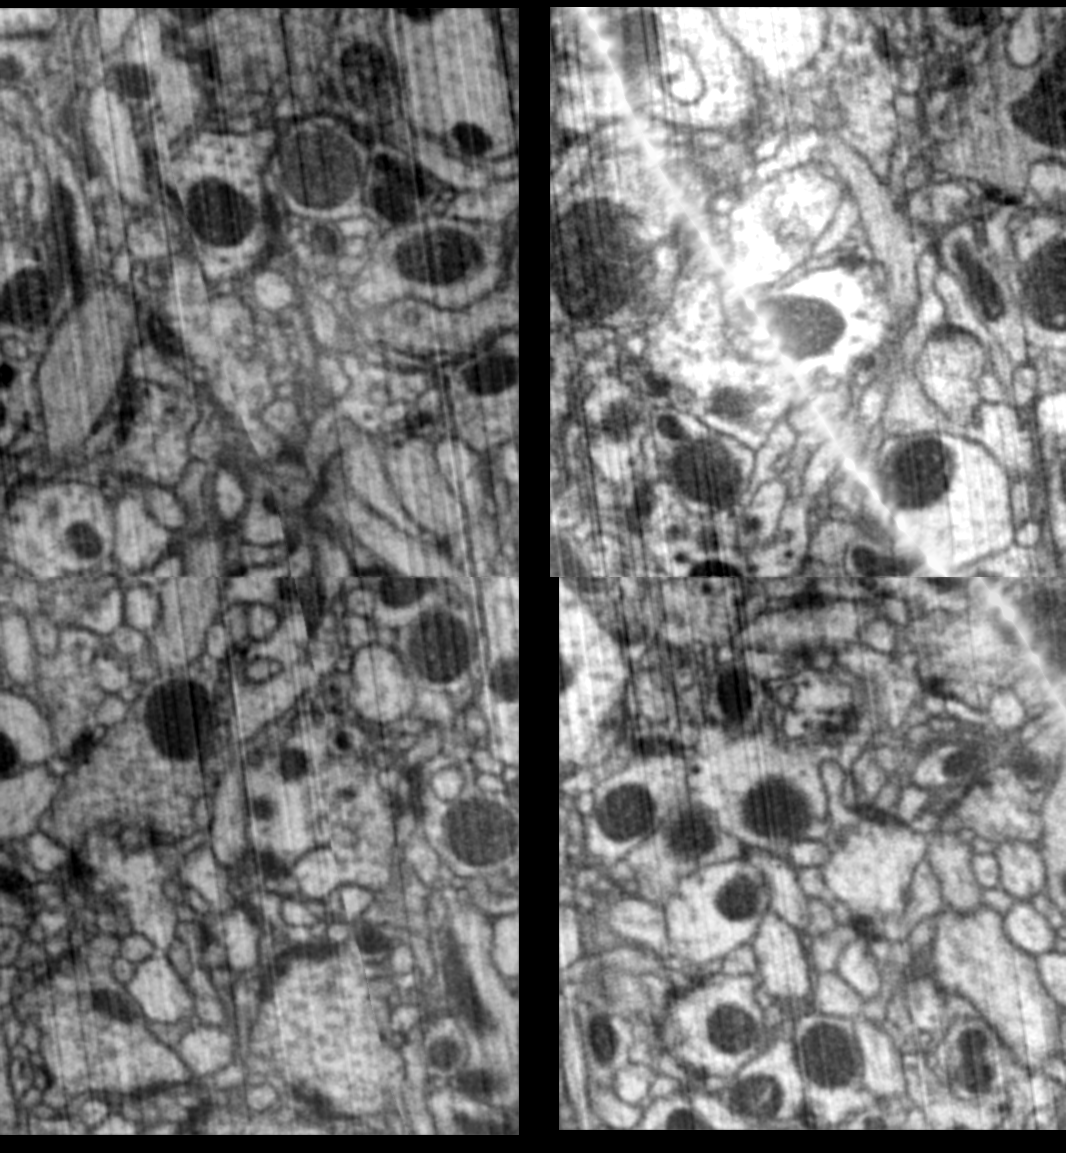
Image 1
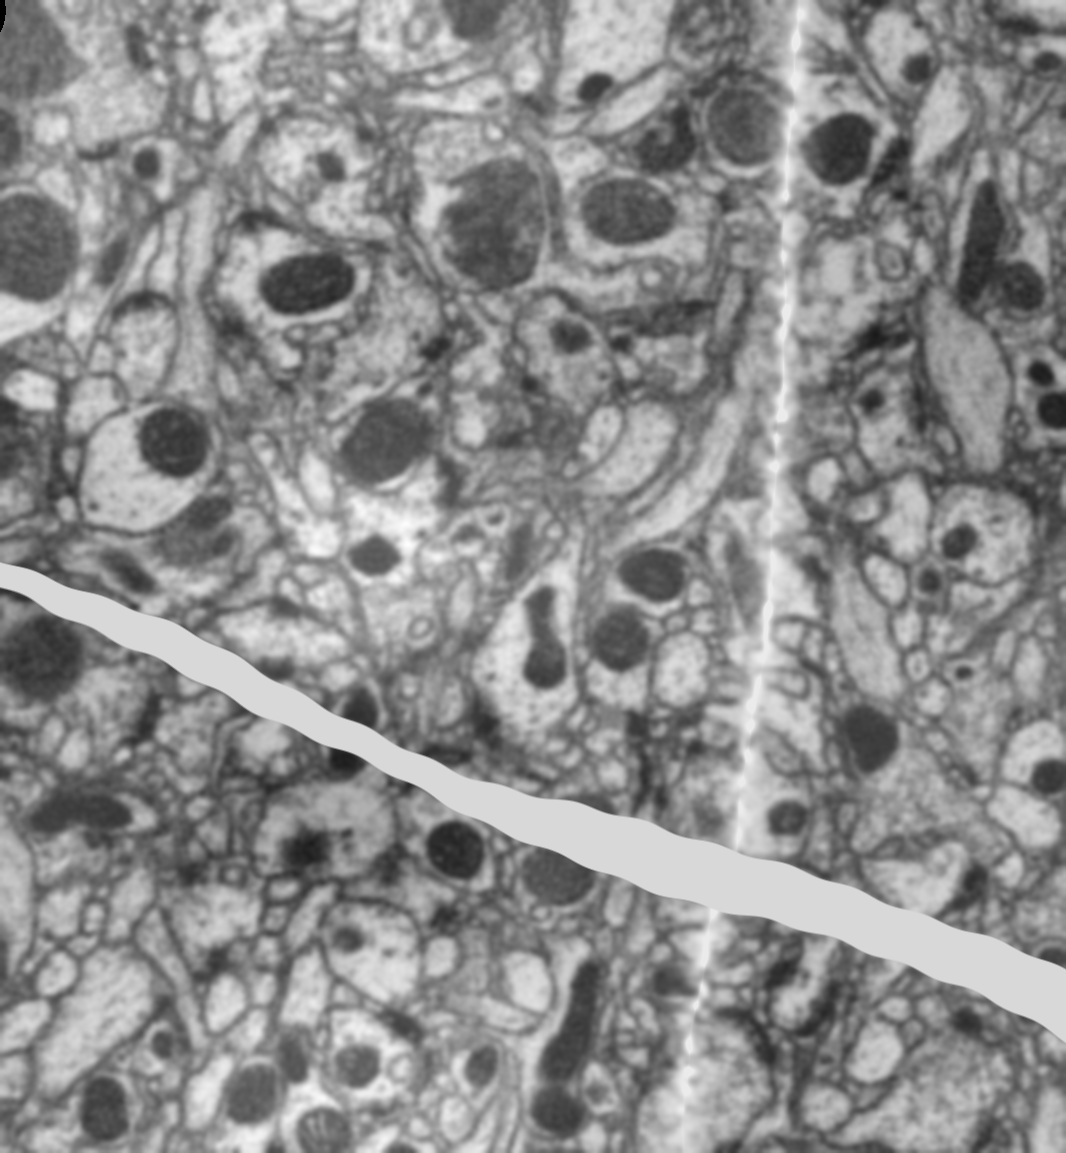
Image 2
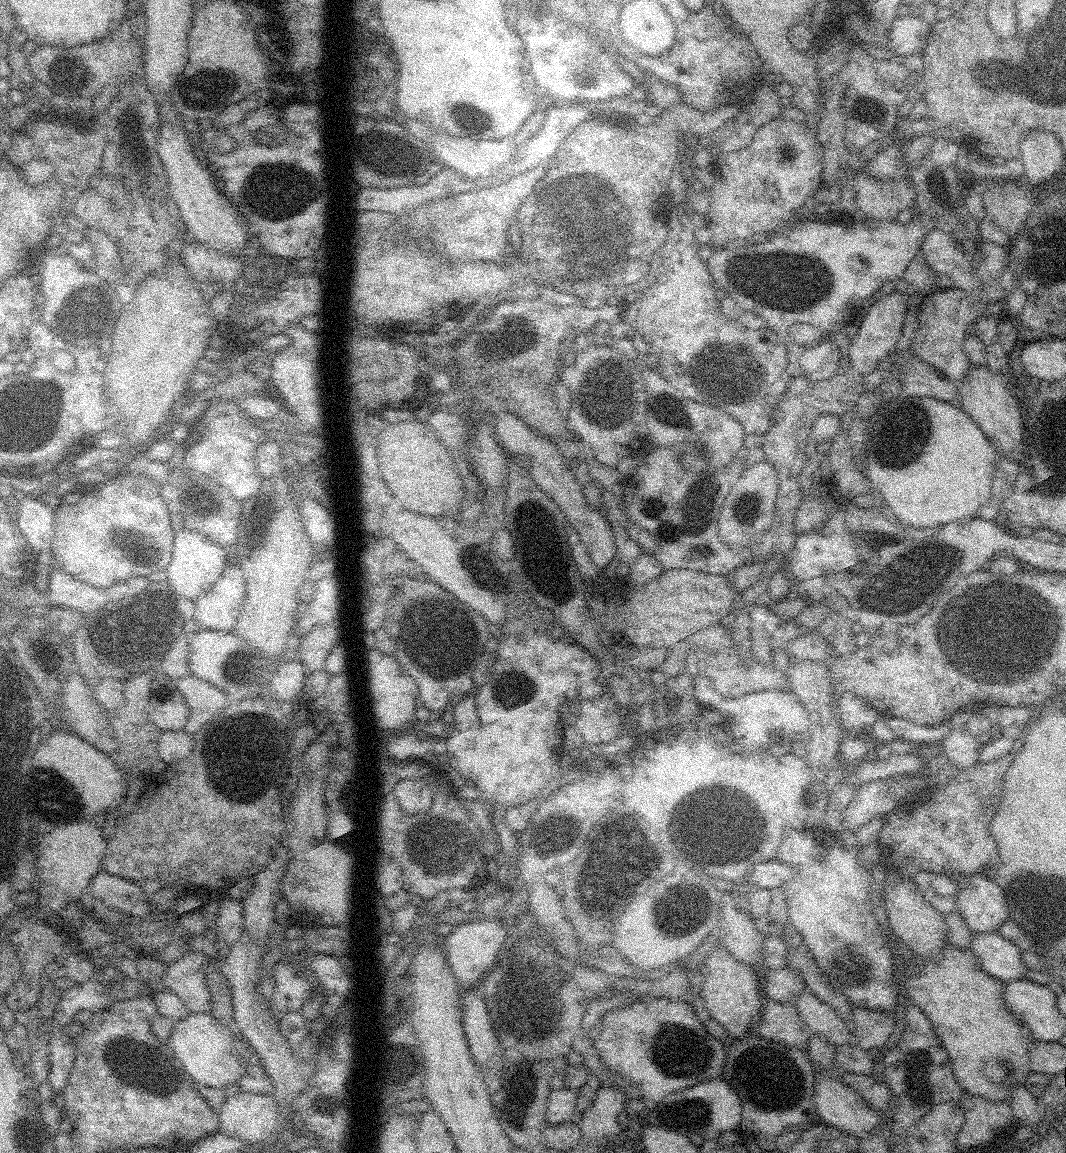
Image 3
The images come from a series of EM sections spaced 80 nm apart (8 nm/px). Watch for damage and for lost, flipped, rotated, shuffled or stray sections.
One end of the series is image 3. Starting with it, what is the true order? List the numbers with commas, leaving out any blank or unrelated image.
3, 1, 2

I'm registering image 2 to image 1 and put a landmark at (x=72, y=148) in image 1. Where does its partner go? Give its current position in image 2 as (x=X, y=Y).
(x=976, y=138)

